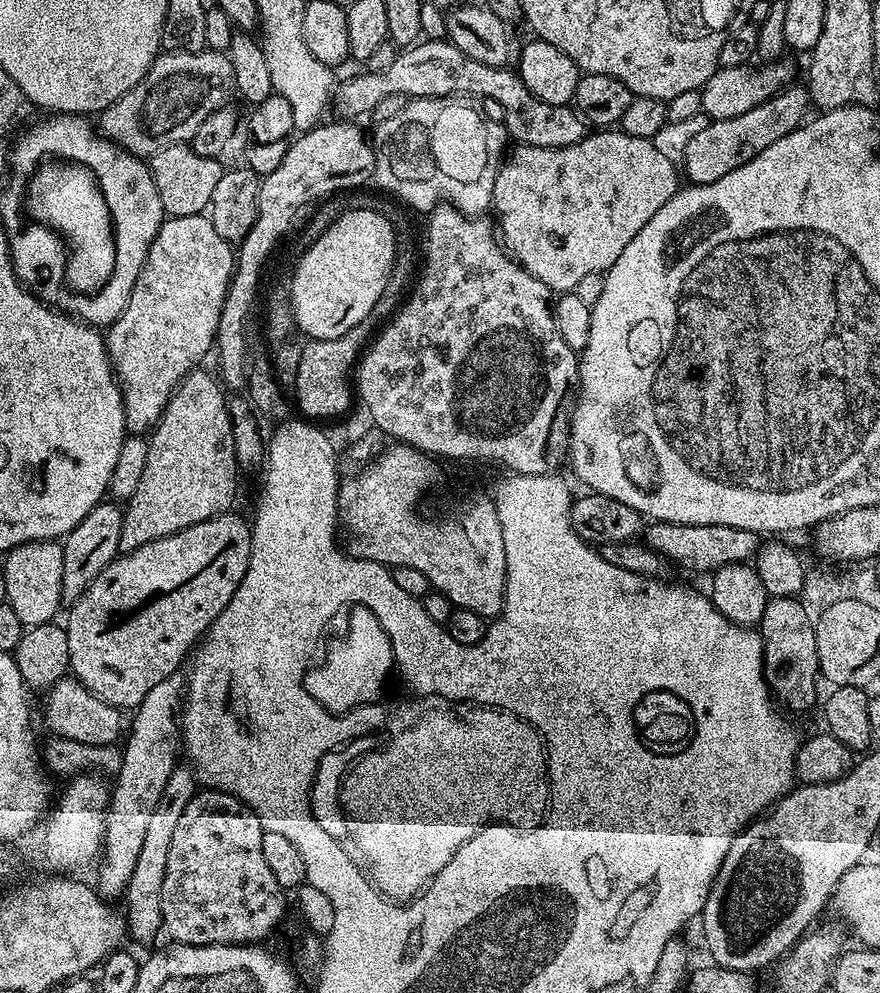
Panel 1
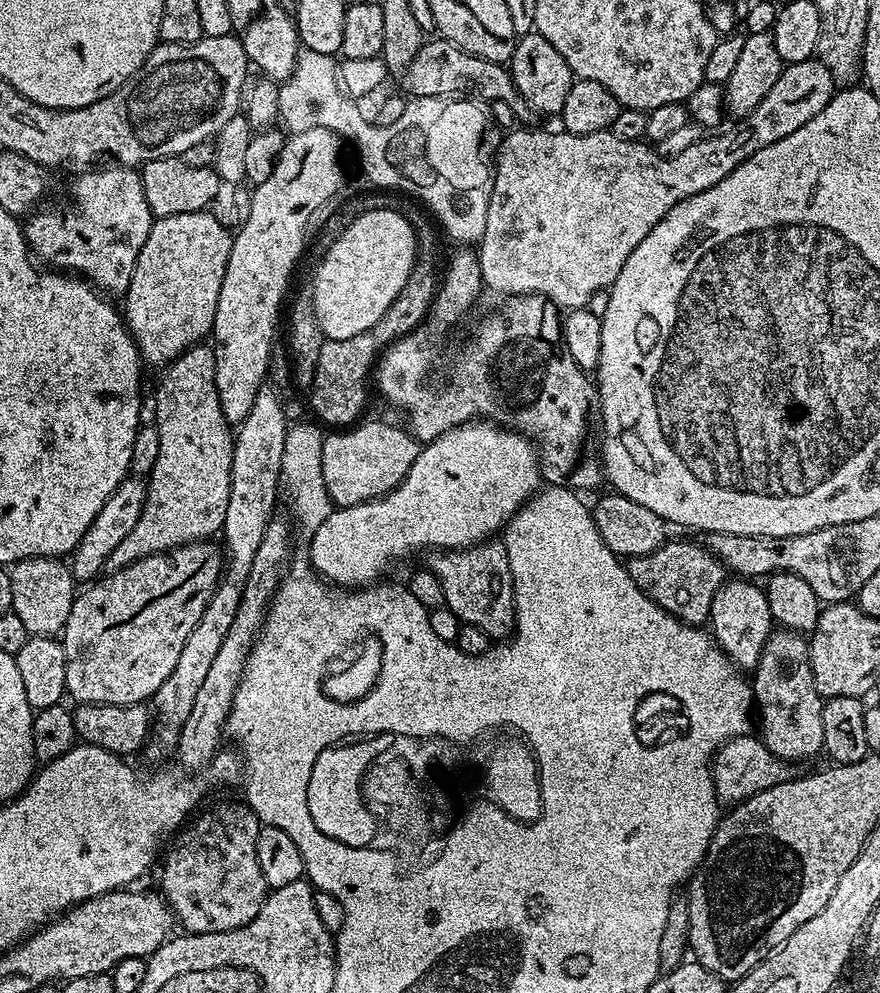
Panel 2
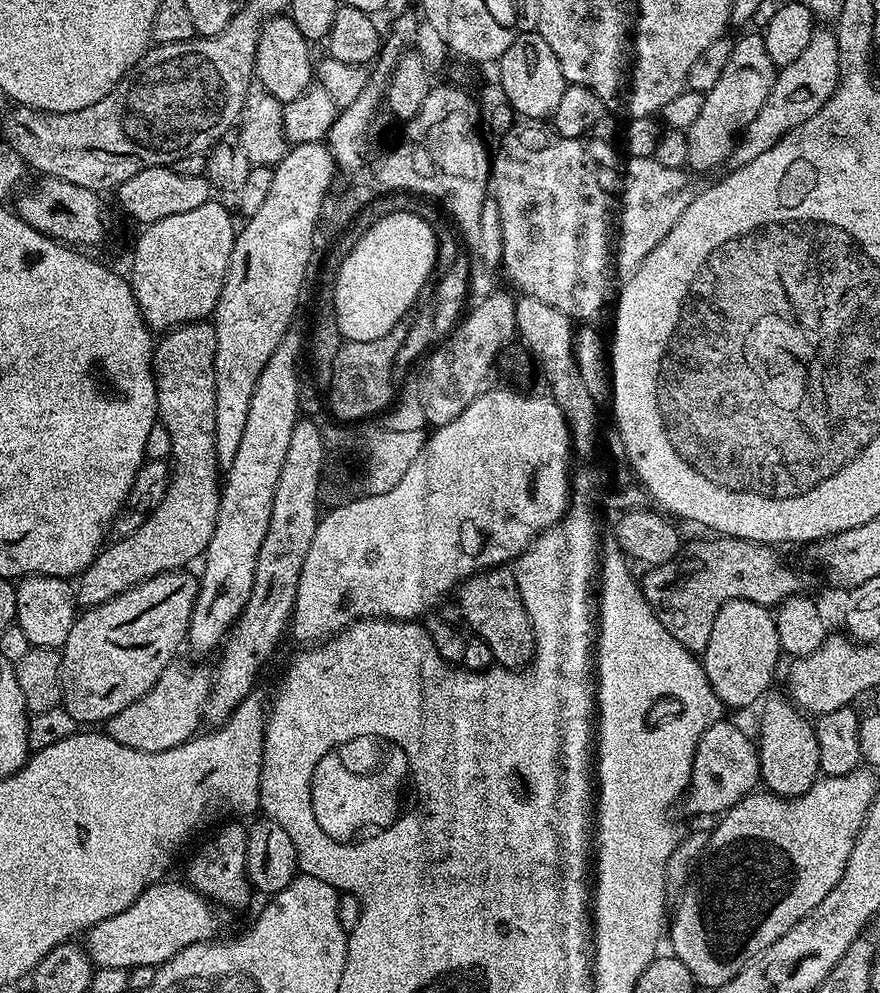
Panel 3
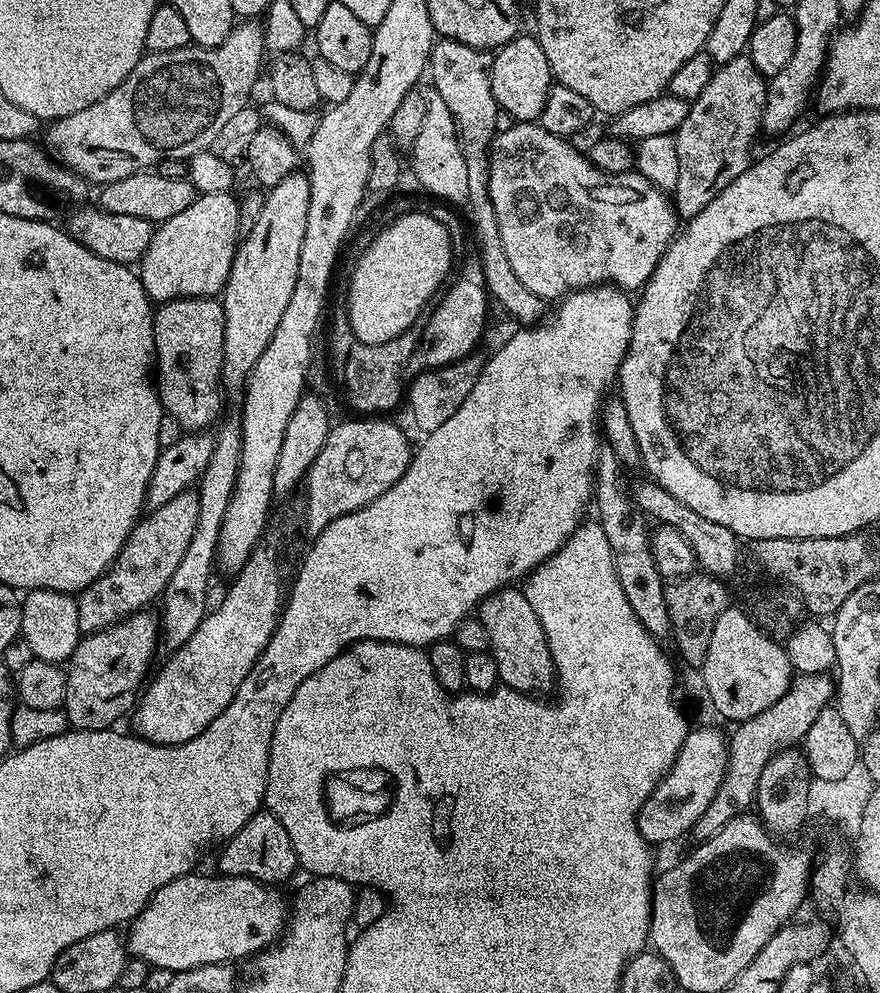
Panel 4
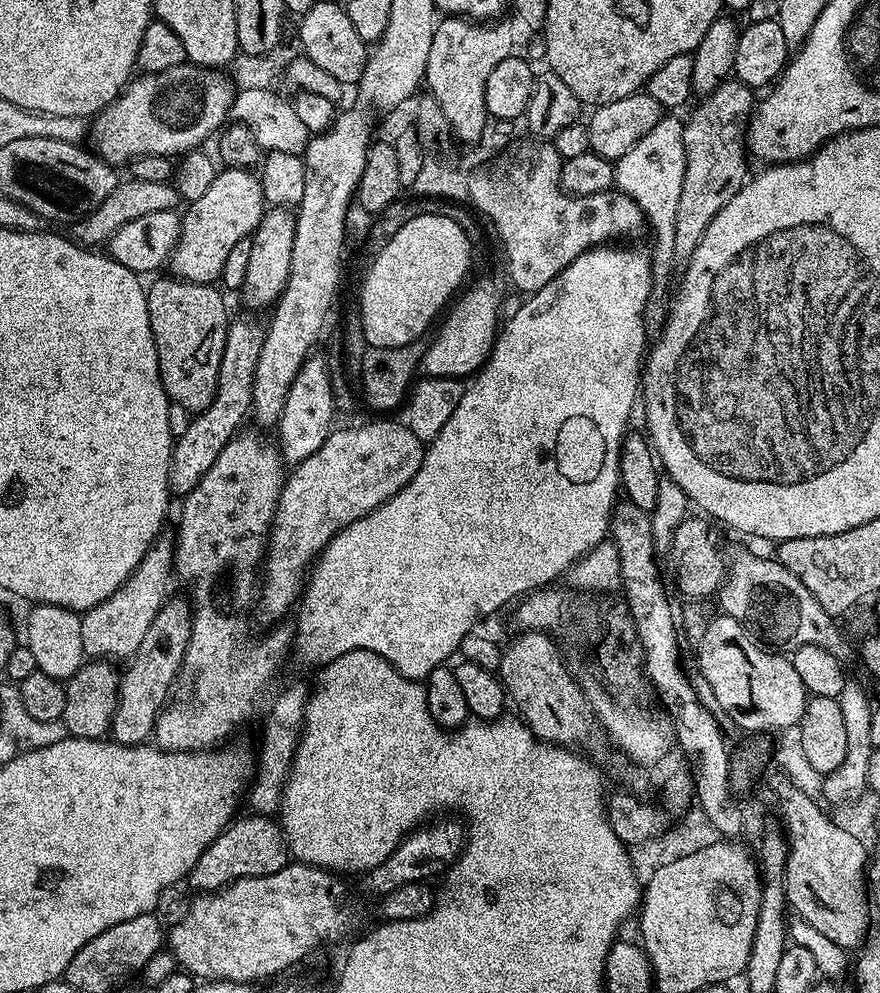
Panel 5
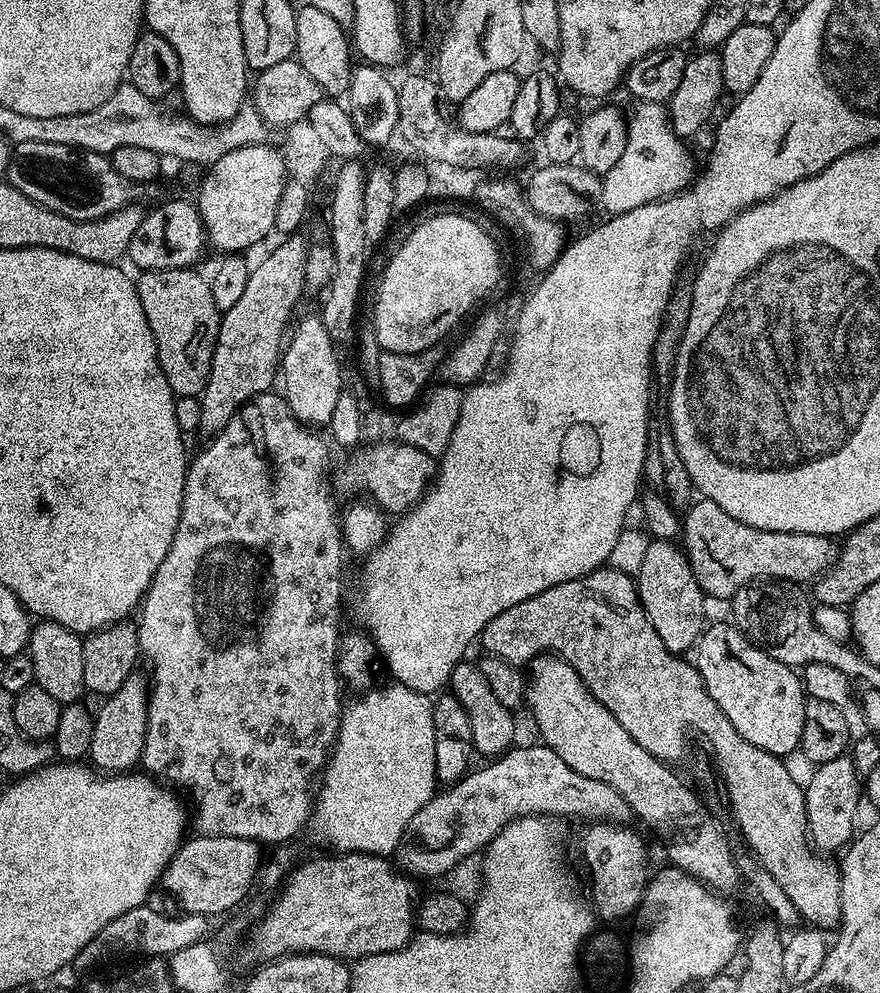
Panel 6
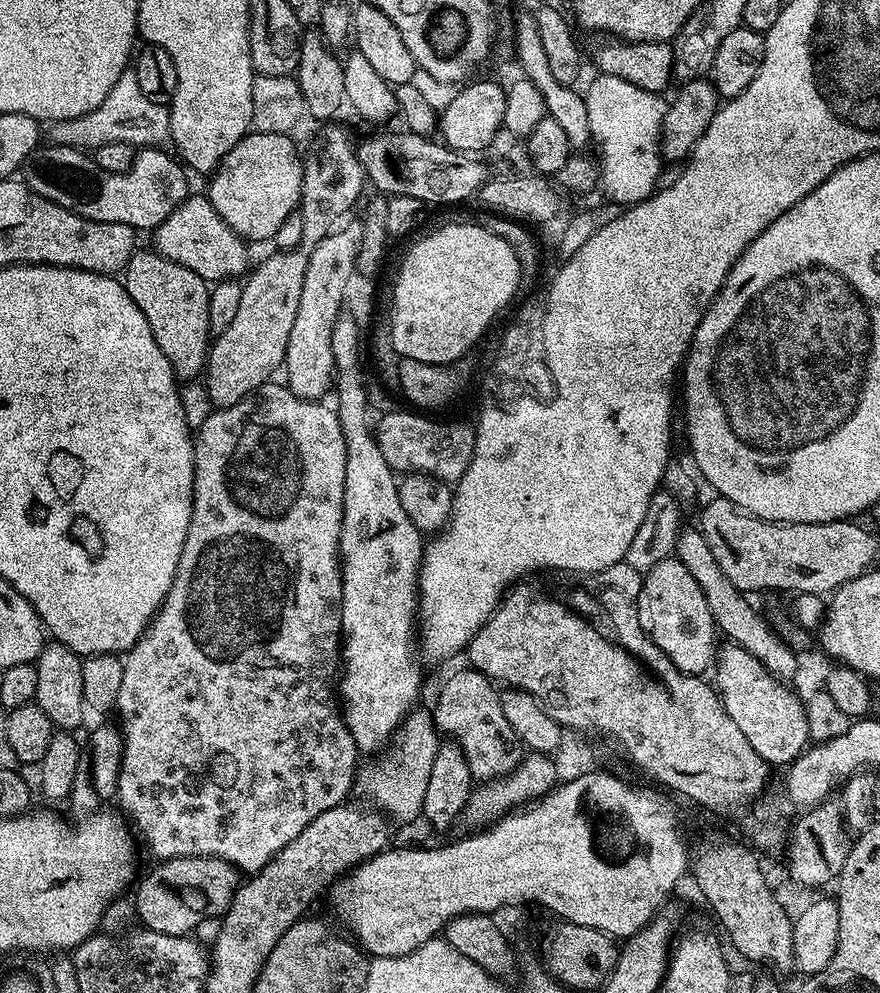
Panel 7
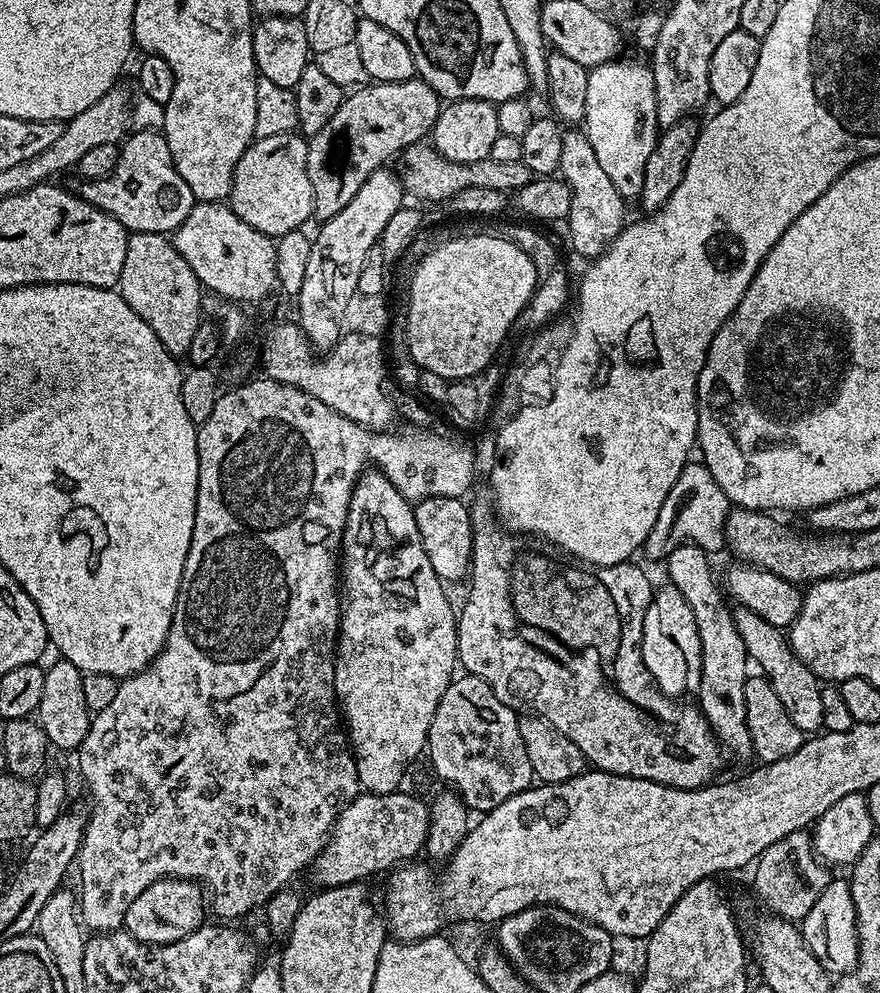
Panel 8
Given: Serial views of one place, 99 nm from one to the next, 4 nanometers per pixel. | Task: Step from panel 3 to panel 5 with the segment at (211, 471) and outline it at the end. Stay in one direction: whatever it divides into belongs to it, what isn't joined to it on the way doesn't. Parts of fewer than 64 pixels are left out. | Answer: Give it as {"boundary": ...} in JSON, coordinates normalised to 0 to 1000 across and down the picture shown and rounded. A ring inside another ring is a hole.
{"boundary":[[[190,281],[177,282],[166,290],[170,332],[177,337],[184,389],[194,406],[219,417],[233,415],[245,396],[248,369],[261,325],[259,310],[255,307],[256,295],[241,286]],[[186,538],[166,554],[161,566],[157,566],[157,570],[148,578],[148,582],[143,582],[139,591],[130,594],[125,602],[111,606],[111,610],[91,620],[97,662],[109,667],[149,665],[166,634],[170,634],[170,626],[175,626],[180,614],[192,599],[191,582],[195,582],[197,578],[198,544],[194,539]]]}

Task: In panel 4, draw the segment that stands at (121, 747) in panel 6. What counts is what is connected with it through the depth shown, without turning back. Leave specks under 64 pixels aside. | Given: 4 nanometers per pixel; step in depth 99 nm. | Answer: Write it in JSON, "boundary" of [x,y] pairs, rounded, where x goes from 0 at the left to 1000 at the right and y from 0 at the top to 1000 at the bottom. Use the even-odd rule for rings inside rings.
{"boundary":[[[256,418],[249,424],[248,432],[243,437],[243,457],[239,457],[239,465],[234,469],[234,473],[228,477],[225,484],[225,530],[220,534],[220,542],[216,542],[216,550],[211,550],[211,558],[207,561],[207,566],[202,566],[202,570],[198,574],[198,579],[193,581],[193,586],[186,591],[184,601],[184,609],[186,608],[186,617],[180,620],[180,640],[186,649],[195,655],[202,655],[211,647],[211,642],[216,642],[216,638],[220,638],[220,634],[225,634],[225,630],[232,625],[233,620],[239,615],[239,607],[236,608],[236,587],[241,584],[241,568],[247,567],[245,551],[248,550],[248,542],[252,534],[252,522],[257,522],[257,510],[261,510],[261,502],[266,497],[266,489],[270,481],[270,473],[275,465],[275,433],[273,432],[272,418]]]}

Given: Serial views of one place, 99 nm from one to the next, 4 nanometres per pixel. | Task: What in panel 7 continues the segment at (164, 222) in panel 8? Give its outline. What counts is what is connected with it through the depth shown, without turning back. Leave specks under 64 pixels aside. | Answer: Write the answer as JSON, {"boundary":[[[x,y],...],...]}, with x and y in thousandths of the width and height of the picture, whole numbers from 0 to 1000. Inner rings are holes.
{"boundary":[[[59,145],[32,156],[25,166],[25,180],[39,195],[48,195],[48,199],[99,222],[139,224],[156,232],[176,232],[216,196],[208,172],[206,162],[199,156],[190,157],[183,148],[160,148],[148,171],[125,175],[109,166],[99,152]]]}

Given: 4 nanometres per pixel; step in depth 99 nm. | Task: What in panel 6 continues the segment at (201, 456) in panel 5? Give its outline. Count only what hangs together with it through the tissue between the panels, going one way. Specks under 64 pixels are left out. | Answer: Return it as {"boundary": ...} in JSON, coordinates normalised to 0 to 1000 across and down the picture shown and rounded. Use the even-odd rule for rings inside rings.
{"boundary":[[[327,236],[319,242],[323,243],[295,267],[286,270],[284,284],[280,284],[280,293],[276,294],[275,300],[270,300],[270,304],[266,304],[266,308],[261,308],[261,312],[257,312],[251,317],[245,351],[239,369],[239,381],[234,385],[232,394],[225,400],[230,409],[227,429],[233,436],[235,434],[236,437],[250,435],[257,429],[257,425],[261,425],[261,421],[266,421],[268,414],[281,403],[306,394],[313,383],[315,386],[325,335],[334,322],[332,313],[335,312],[336,305],[341,302],[341,296],[348,292],[345,269],[352,249],[352,242],[349,242],[345,236]]]}

